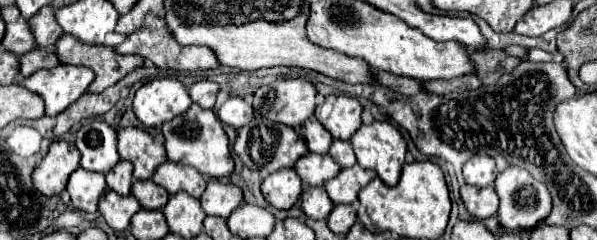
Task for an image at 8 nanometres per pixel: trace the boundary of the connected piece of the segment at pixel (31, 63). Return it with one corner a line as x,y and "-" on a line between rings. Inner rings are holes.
32,50
32,54
24,54
20,58
20,74
22,76
32,76
34,72
42,70
42,68
52,68
56,66
60,60
56,58
54,52
46,52
46,50

